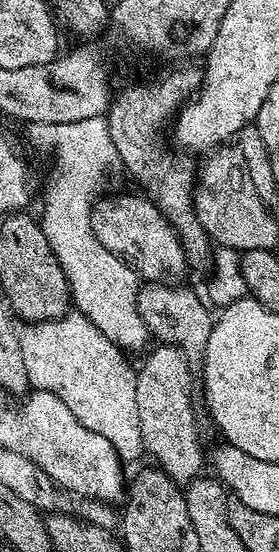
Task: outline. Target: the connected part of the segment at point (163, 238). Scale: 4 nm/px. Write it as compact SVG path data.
M118 194L115 198L99 197L90 212L92 232L96 232L96 240L100 240L100 244L104 244L108 252L124 259L141 279L154 282L177 281L188 270L178 233L155 202L138 194Z

